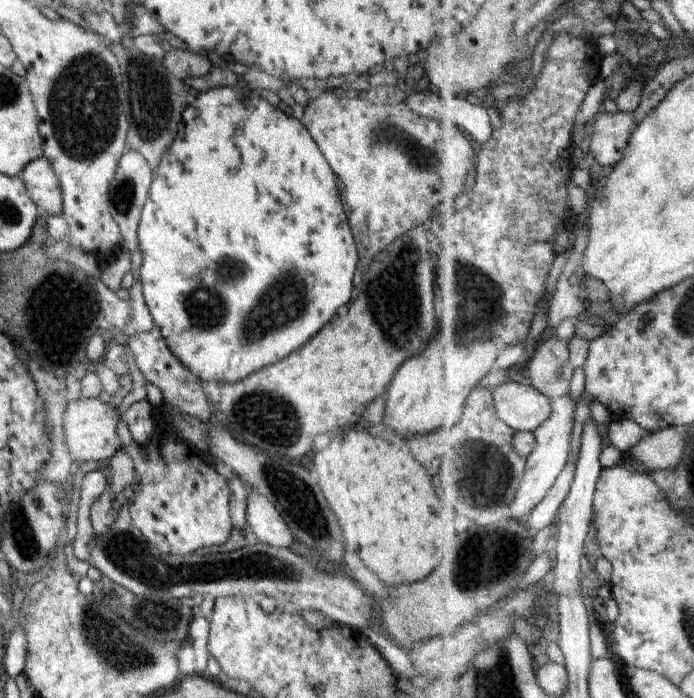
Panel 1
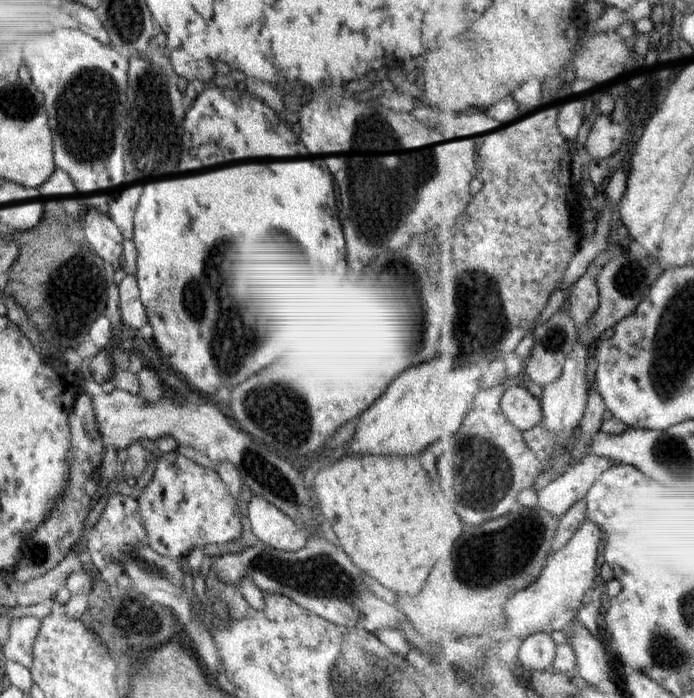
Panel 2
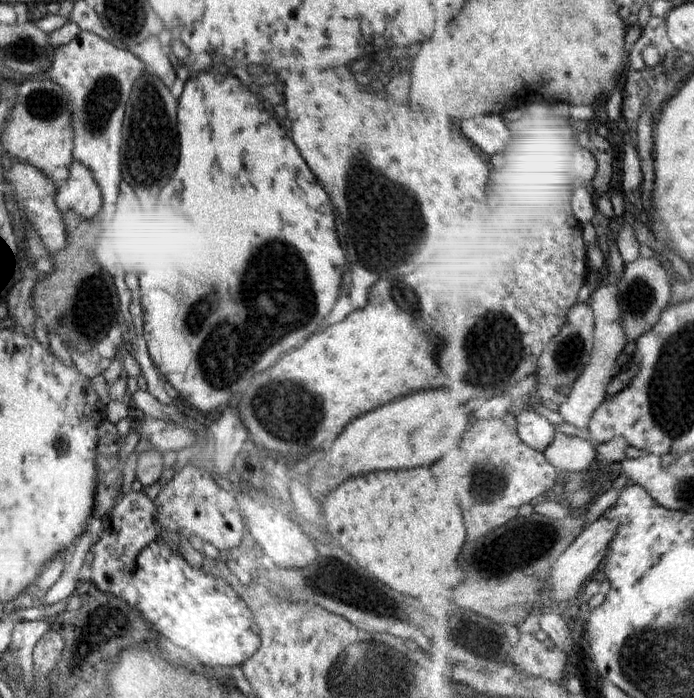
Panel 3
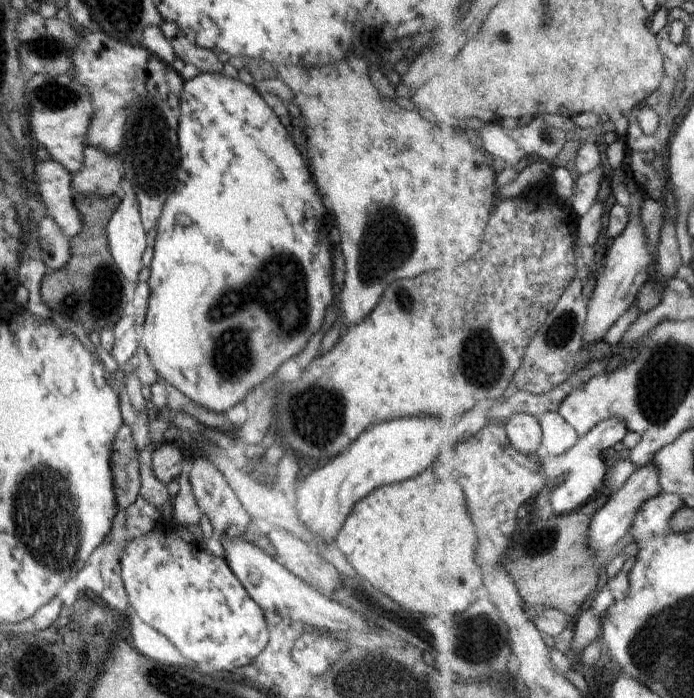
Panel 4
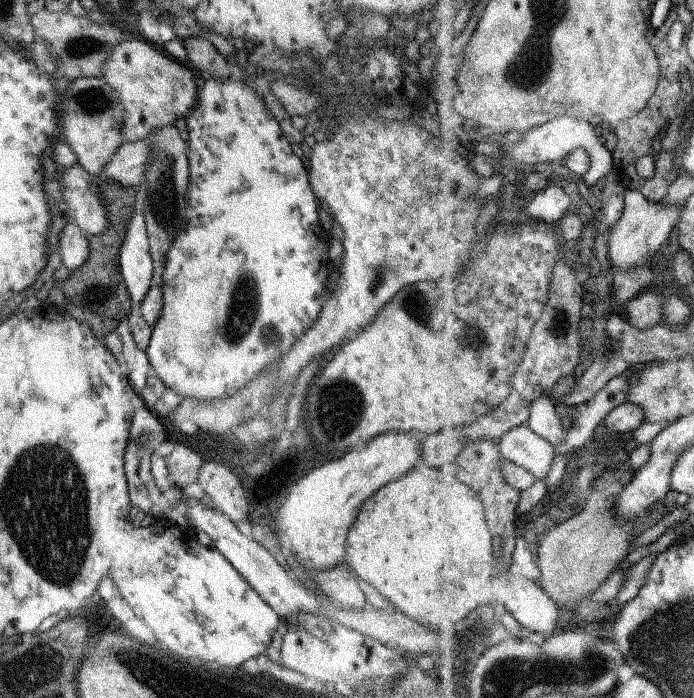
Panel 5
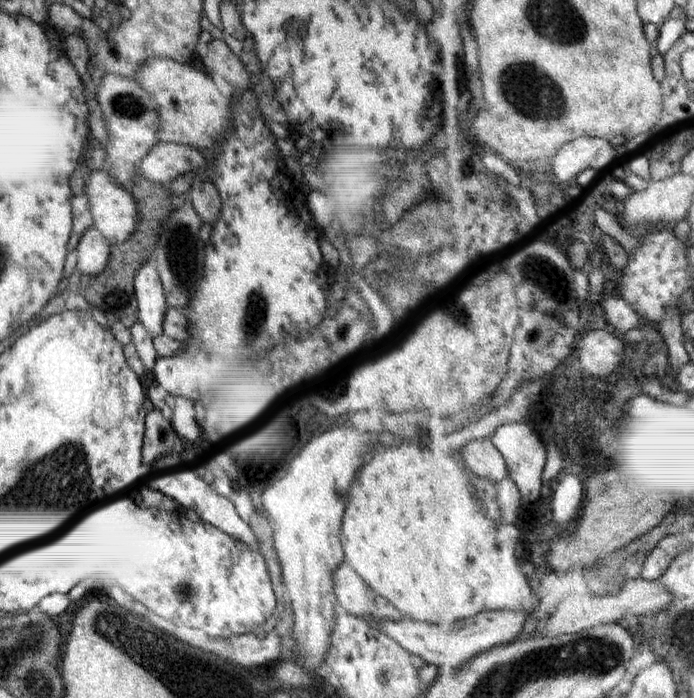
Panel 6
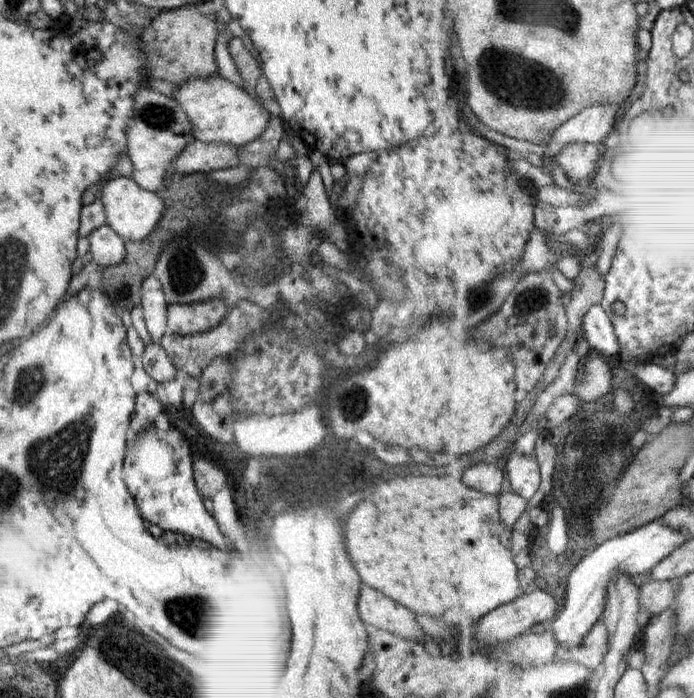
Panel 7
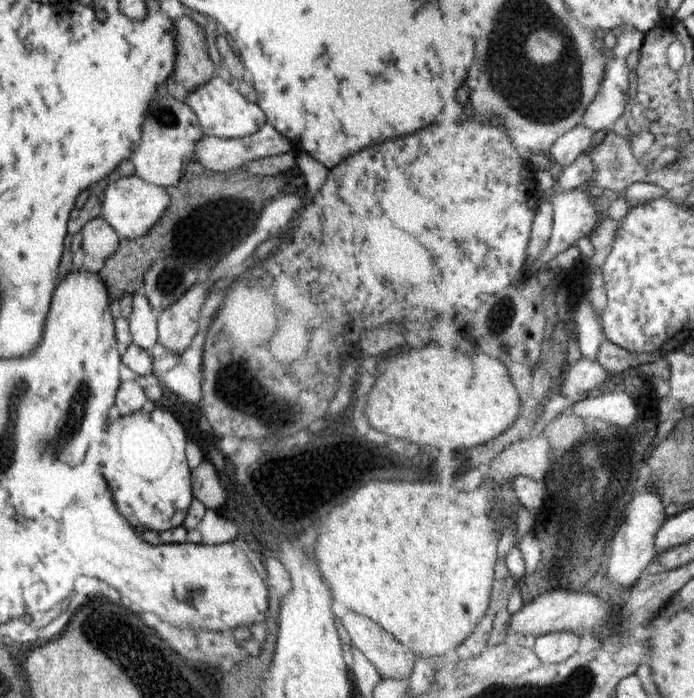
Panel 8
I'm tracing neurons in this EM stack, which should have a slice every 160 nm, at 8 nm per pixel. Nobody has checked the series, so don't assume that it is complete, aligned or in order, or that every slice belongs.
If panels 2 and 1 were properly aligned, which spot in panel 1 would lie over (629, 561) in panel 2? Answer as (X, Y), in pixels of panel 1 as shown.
(630, 564)

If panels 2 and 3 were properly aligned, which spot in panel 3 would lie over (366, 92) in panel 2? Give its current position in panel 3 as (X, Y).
(356, 82)

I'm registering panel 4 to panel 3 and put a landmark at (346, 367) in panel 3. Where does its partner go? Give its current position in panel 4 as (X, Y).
(349, 371)

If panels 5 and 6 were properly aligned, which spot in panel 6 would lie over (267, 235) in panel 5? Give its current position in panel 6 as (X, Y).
(273, 261)

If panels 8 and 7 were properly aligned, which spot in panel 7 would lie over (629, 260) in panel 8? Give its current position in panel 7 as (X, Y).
(629, 279)

